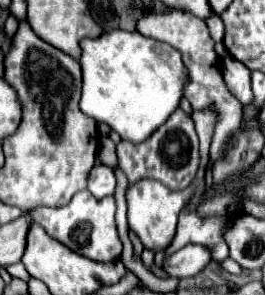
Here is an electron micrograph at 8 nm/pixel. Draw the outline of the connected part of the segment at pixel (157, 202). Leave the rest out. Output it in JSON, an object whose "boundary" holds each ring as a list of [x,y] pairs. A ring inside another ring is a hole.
{"boundary":[[[194,180],[188,189],[174,193],[166,185],[160,185],[158,181],[138,181],[136,185],[130,185],[126,189],[126,203],[128,203],[128,225],[130,229],[140,237],[144,247],[150,247],[154,251],[166,249],[176,233],[178,213],[182,211],[184,203],[196,192],[197,181]]]}

